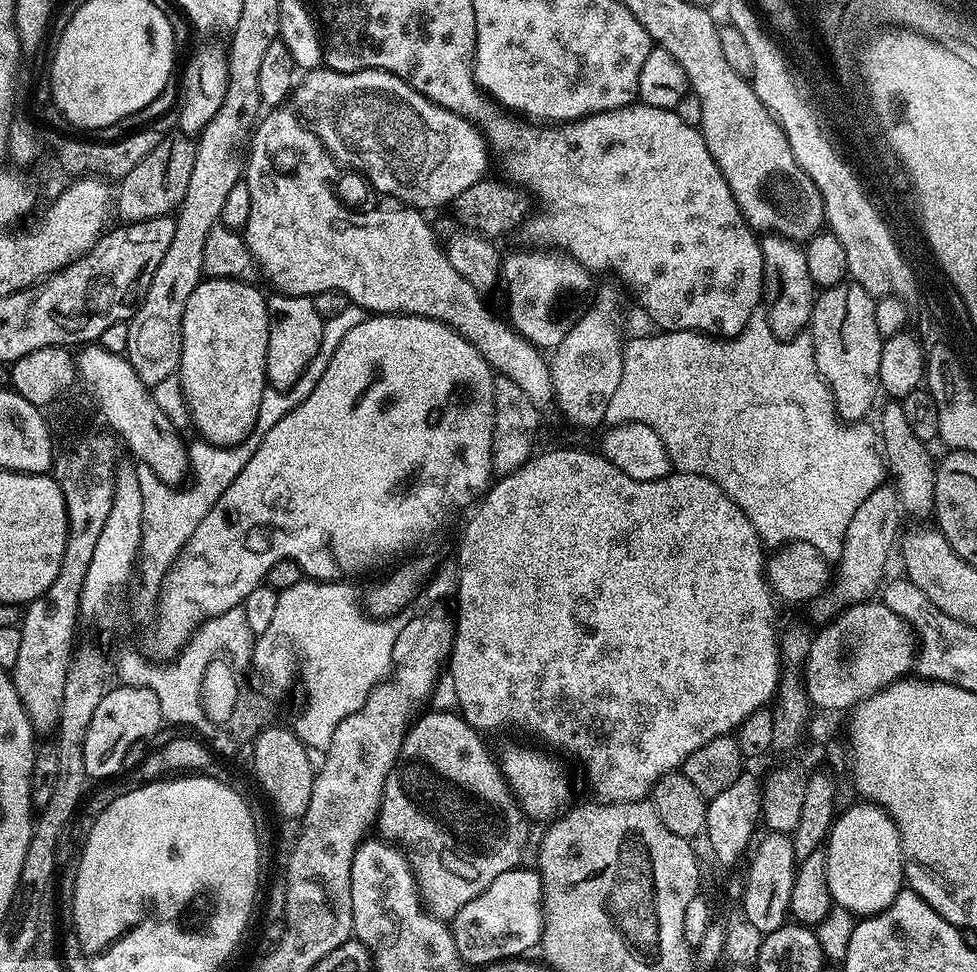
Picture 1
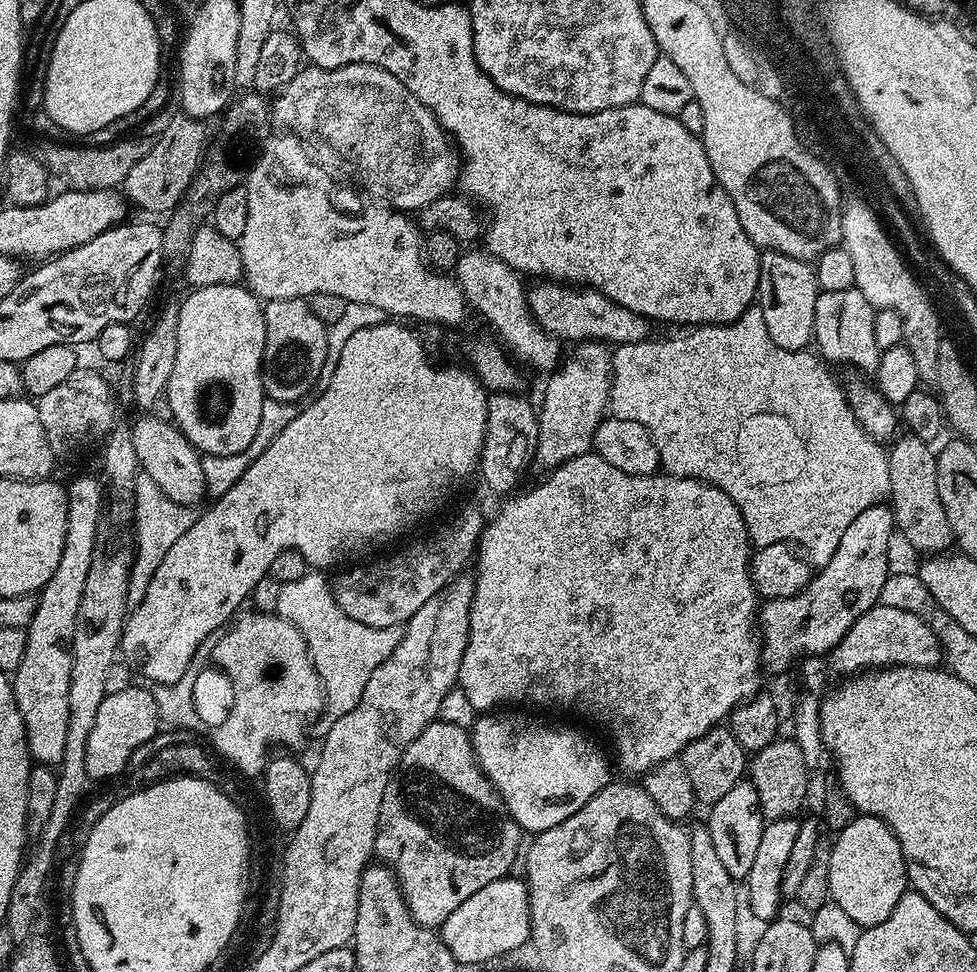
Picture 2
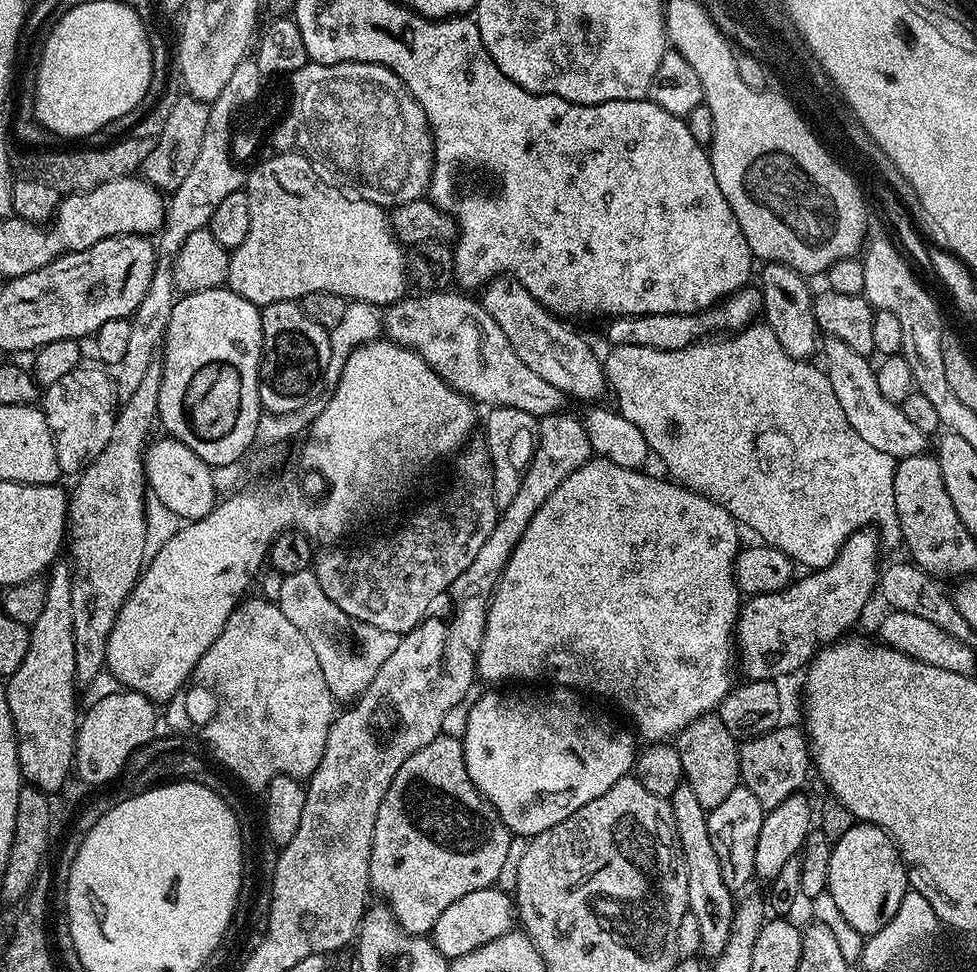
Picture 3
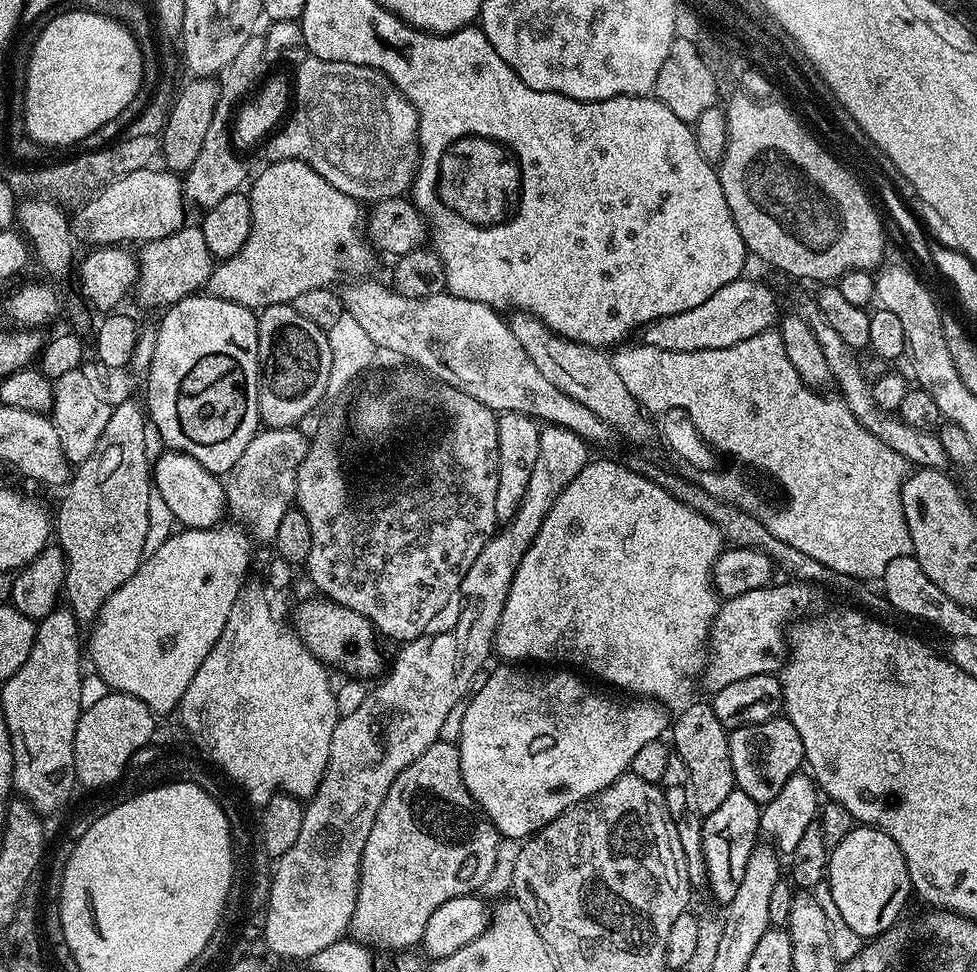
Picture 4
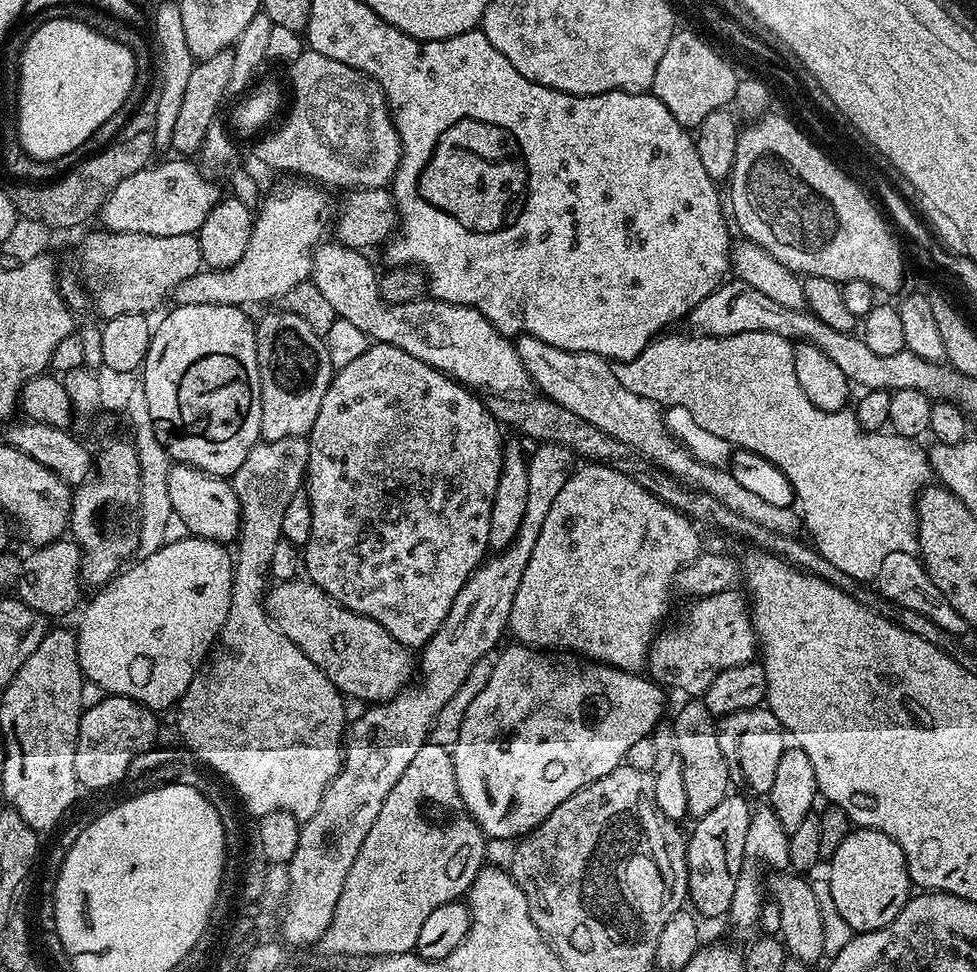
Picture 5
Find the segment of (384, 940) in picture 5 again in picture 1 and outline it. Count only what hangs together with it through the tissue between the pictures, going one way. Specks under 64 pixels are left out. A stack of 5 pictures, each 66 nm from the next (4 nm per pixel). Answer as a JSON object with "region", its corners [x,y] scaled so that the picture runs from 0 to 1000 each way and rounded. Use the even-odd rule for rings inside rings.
{"region":[[[435,731],[414,757],[414,766],[409,773],[409,779],[405,781],[405,787],[401,790],[401,795],[395,800],[393,820],[389,826],[389,837],[385,842],[384,851],[387,856],[389,852],[390,857],[388,856],[388,859],[394,865],[408,870],[417,882],[418,890],[422,892],[422,898],[426,901],[426,915],[430,918],[430,925],[433,927],[438,939],[441,942],[447,942],[452,948],[462,949],[469,940],[469,936],[473,936],[473,932],[477,932],[477,928],[489,924],[489,920],[493,920],[493,916],[497,916],[497,912],[502,912],[502,907],[506,907],[506,903],[518,899],[523,893],[529,892],[535,886],[532,884],[535,883],[536,871],[540,868],[540,848],[542,849],[542,844],[529,827],[523,811],[516,806],[516,796],[512,793],[511,785],[506,781],[506,778],[504,782],[503,776],[499,775],[499,770],[495,766],[494,759],[491,758],[494,756],[488,750],[482,749],[476,743],[474,737],[466,731],[441,731]]]}

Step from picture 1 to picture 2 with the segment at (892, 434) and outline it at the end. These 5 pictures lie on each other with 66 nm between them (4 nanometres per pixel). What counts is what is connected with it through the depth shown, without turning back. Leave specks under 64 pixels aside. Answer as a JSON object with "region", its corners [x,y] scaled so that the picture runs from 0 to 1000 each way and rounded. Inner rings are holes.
{"region":[[[932,447],[918,448],[912,454],[908,462],[911,479],[909,510],[916,546],[920,550],[922,547],[936,565],[946,568],[942,570],[962,570],[975,561],[976,552],[972,533],[968,533],[968,525],[964,525],[964,512],[960,512],[958,465],[950,461],[953,461],[951,454],[941,453]]]}

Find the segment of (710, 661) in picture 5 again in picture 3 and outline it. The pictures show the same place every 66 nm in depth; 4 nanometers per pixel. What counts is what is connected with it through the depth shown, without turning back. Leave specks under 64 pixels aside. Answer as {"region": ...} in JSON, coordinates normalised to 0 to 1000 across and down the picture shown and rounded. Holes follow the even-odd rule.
{"region":[[[873,553],[865,558],[854,578],[844,584],[828,587],[827,593],[812,596],[800,607],[792,611],[767,613],[760,618],[757,635],[753,638],[751,663],[755,668],[755,679],[762,682],[762,695],[768,700],[797,701],[798,695],[807,695],[824,686],[840,667],[856,662],[876,642],[876,637],[884,630],[893,609],[898,608],[903,579],[901,580],[900,555],[880,556]]]}

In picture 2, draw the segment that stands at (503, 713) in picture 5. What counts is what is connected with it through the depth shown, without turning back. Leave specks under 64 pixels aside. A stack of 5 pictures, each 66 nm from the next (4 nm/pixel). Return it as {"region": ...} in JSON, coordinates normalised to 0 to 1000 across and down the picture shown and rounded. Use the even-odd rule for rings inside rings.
{"region":[[[495,735],[490,738],[491,742],[487,746],[482,746],[481,756],[483,766],[487,773],[487,782],[491,786],[491,791],[499,798],[499,802],[504,806],[508,816],[516,823],[516,828],[520,831],[521,837],[524,840],[526,847],[537,857],[548,858],[563,854],[563,850],[571,850],[571,846],[579,846],[579,842],[583,842],[583,837],[588,837],[592,833],[596,833],[596,829],[600,829],[600,825],[604,825],[604,821],[608,821],[608,817],[612,817],[612,813],[619,811],[624,806],[622,798],[622,786],[624,790],[624,782],[617,778],[610,771],[610,765],[606,761],[601,761],[594,753],[589,753],[585,749],[564,749],[561,745],[548,745],[545,741],[539,741],[536,737],[508,737],[512,735]]]}

